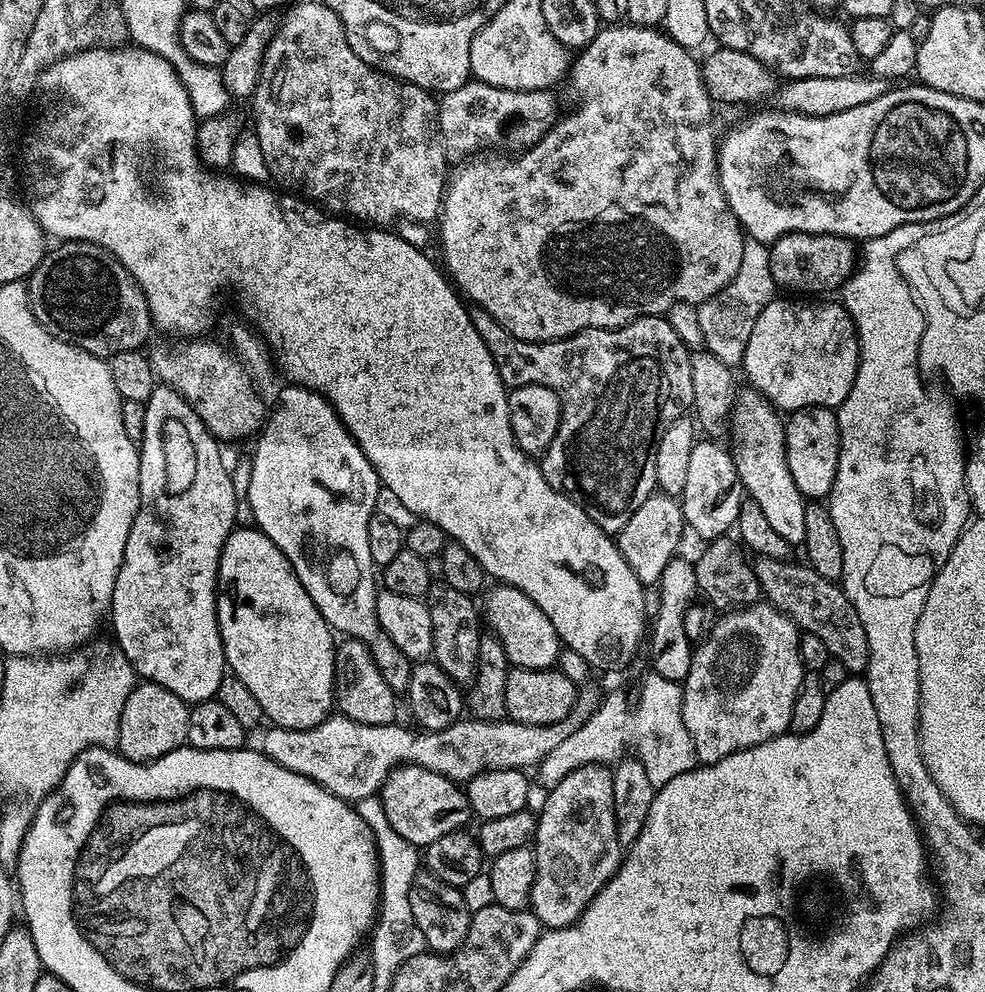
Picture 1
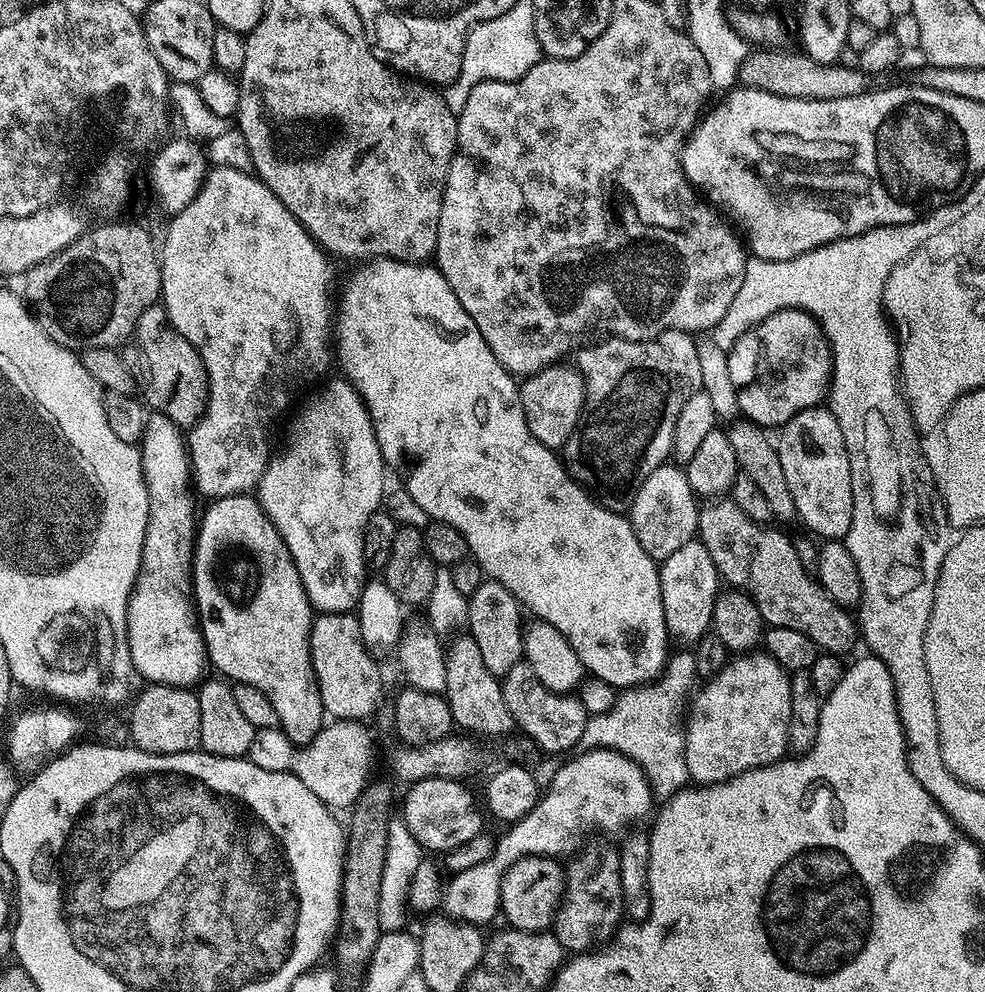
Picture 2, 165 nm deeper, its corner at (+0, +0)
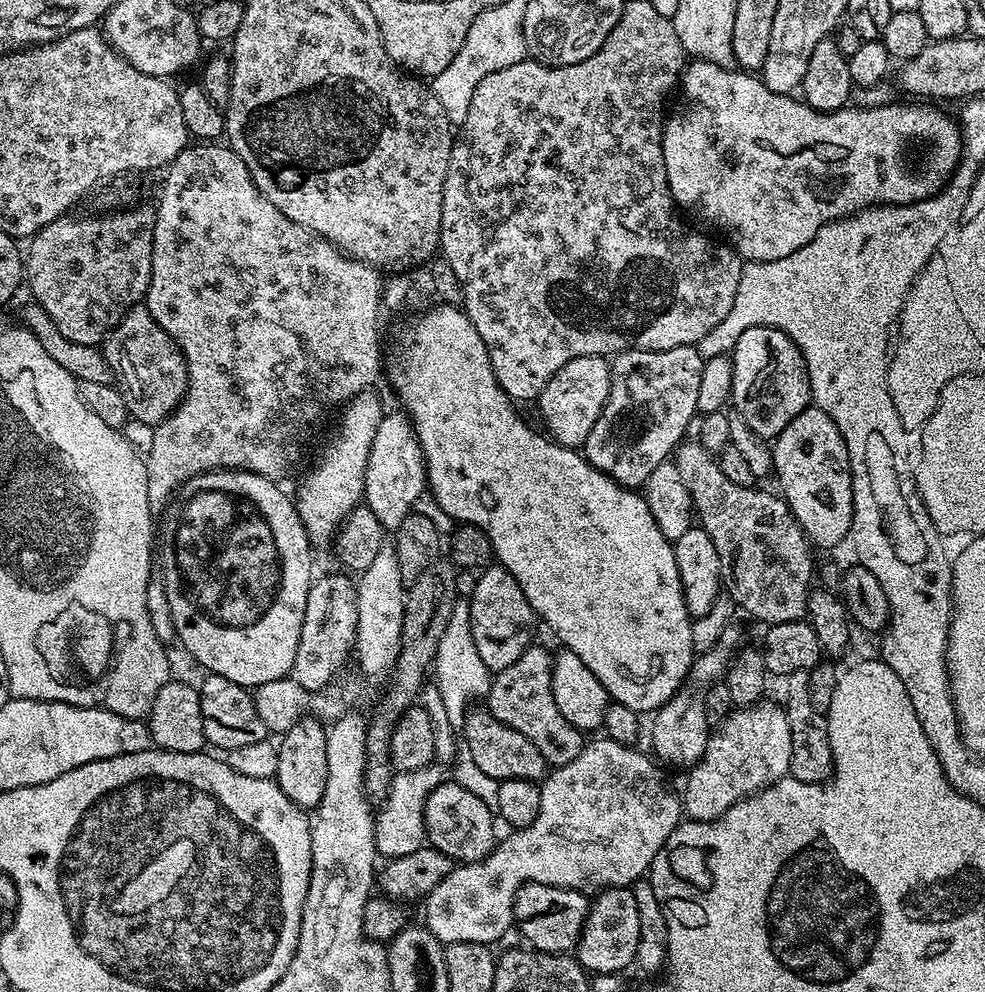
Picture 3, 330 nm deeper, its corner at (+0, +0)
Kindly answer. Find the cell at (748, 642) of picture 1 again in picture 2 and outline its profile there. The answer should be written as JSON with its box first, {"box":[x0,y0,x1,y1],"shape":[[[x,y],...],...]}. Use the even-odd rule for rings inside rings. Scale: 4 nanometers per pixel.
{"box":[683,654,790,786],"shape":[[[740,654],[735,658],[729,659],[721,672],[717,676],[711,677],[707,681],[708,684],[700,693],[695,693],[696,701],[692,704],[692,710],[688,714],[688,728],[683,729],[684,733],[684,749],[686,750],[686,770],[688,771],[688,779],[693,785],[705,786],[707,784],[725,784],[730,778],[734,778],[738,774],[742,774],[746,770],[754,770],[761,768],[767,764],[774,764],[777,760],[785,759],[788,752],[788,723],[790,722],[790,676],[784,671],[784,667],[778,662],[774,662],[774,658],[770,658],[767,654]]]}

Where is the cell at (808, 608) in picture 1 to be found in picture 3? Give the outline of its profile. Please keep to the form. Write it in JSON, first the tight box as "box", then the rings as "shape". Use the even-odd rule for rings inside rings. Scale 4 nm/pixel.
{"box":[674,438,814,626],"shape":[[[696,438],[676,445],[674,463],[692,495],[699,527],[710,534],[718,550],[722,584],[732,601],[754,619],[761,620],[764,626],[805,619],[808,583],[814,580],[813,549],[789,510],[787,500],[763,492],[760,486],[747,488],[730,482],[722,474],[719,459],[707,452]]]}

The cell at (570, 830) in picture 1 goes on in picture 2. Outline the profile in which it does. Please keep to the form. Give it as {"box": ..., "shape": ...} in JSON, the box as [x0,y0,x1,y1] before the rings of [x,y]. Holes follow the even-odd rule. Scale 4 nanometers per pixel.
{"box":[554,847,625,954],"shape":[[[613,847],[586,853],[577,855],[571,861],[573,864],[567,865],[564,902],[554,925],[554,935],[568,954],[588,954],[603,949],[620,931],[625,919],[619,851]]]}

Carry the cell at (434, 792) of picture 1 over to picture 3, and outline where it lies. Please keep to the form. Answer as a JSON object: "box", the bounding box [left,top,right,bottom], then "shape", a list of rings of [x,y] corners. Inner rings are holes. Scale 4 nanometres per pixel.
{"box":[424,782,498,864],"shape":[[[459,782],[451,783],[437,783],[436,789],[426,798],[424,834],[427,843],[446,854],[453,862],[473,864],[485,860],[498,843],[497,821],[494,819],[493,809],[488,808],[486,802],[482,802],[482,798],[478,798],[478,794],[471,787]]]}

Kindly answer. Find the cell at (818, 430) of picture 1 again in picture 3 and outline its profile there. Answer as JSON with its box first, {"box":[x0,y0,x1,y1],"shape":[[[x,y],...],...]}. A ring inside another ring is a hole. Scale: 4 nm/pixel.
{"box":[772,406,852,549],"shape":[[[809,406],[786,426],[786,430],[774,437],[772,444],[774,476],[780,479],[779,491],[787,500],[788,508],[800,524],[804,535],[817,549],[836,548],[849,539],[852,530],[852,467],[846,450],[846,442],[838,426],[821,408]]]}

